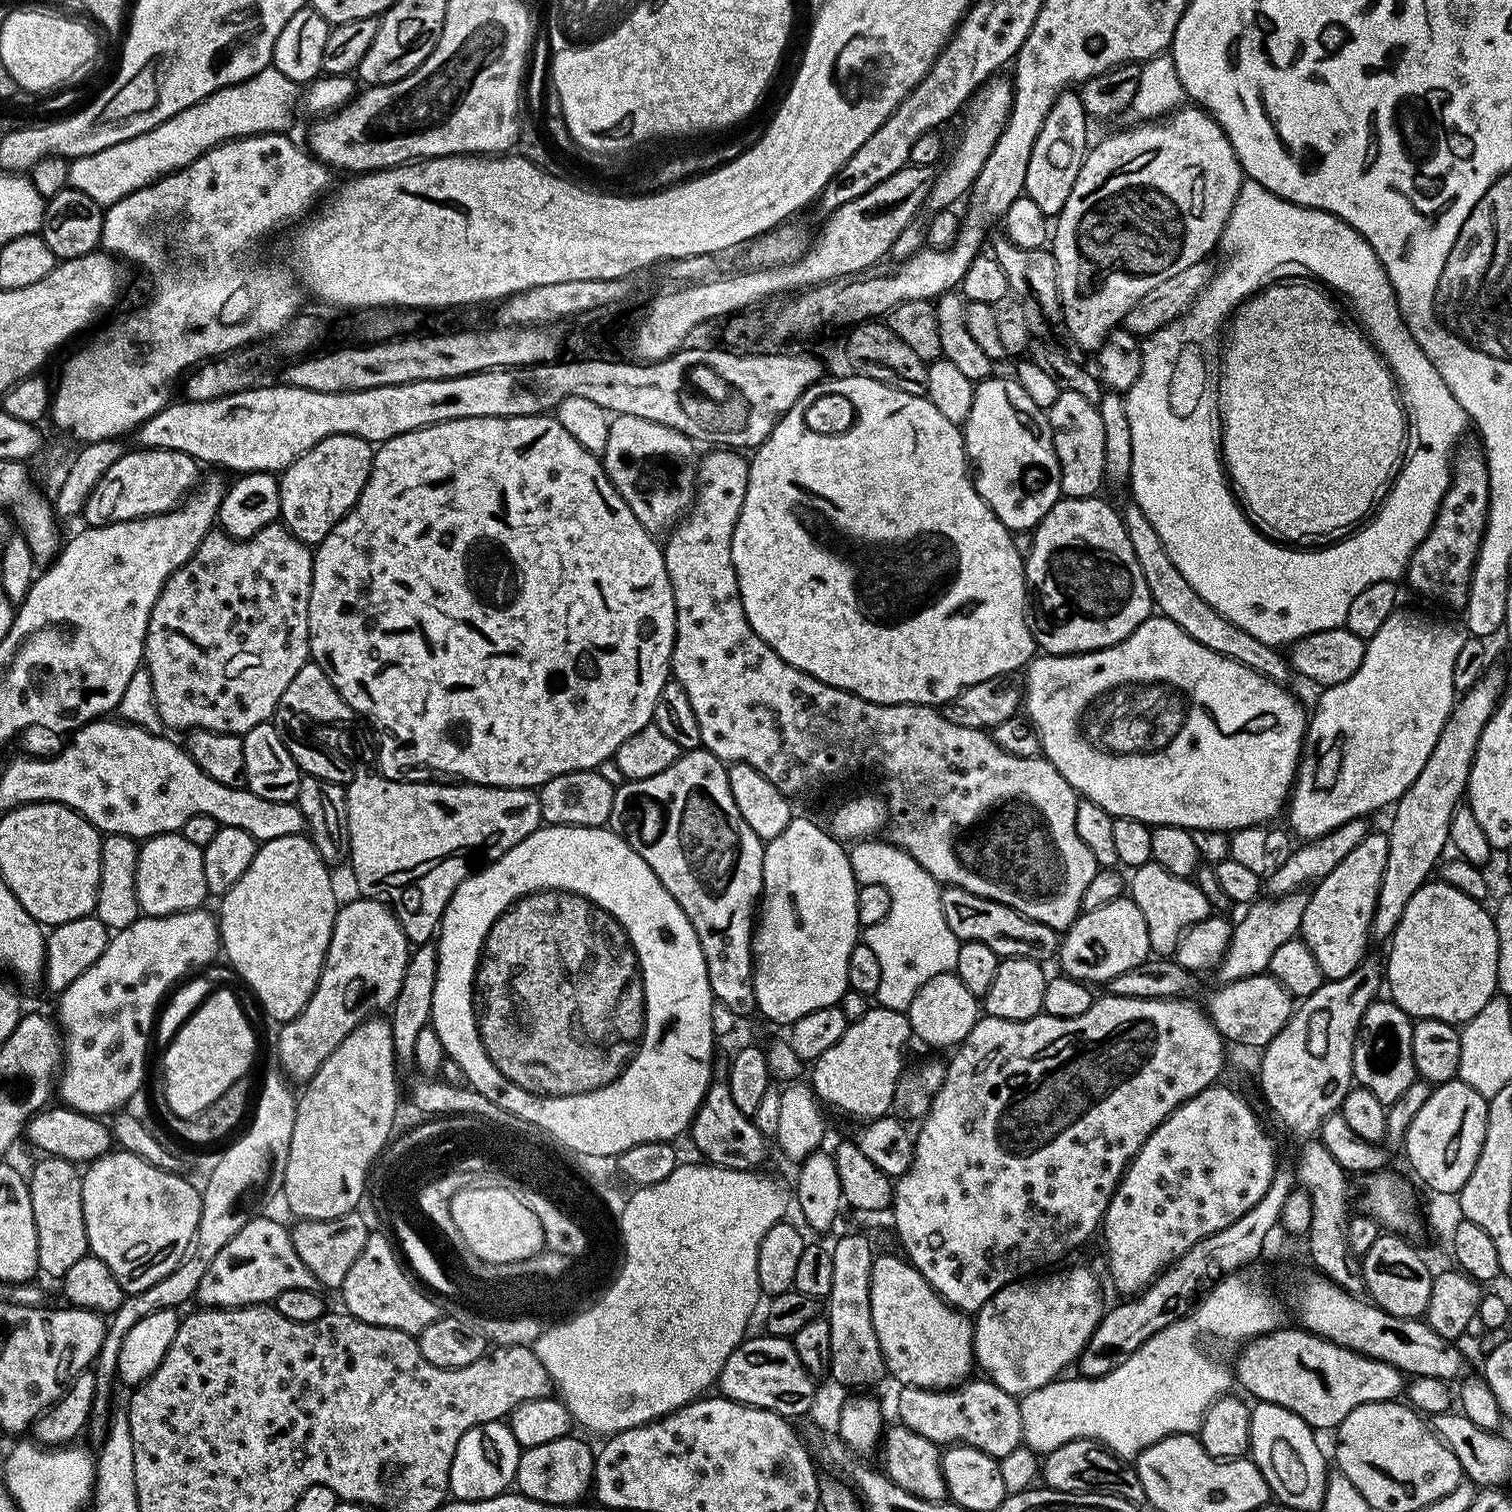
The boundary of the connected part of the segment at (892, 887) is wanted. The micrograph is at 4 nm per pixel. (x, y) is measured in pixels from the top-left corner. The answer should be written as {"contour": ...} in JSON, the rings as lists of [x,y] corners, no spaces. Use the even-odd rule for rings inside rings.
{"contour":[[[865,838],[853,843],[847,853],[857,885],[877,884],[884,886],[890,894],[889,913],[877,925],[865,927],[862,940],[870,946],[870,950],[874,950],[878,963],[882,965],[882,982],[878,982],[875,1003],[882,1008],[904,1012],[910,1006],[914,994],[918,994],[918,990],[922,990],[922,986],[926,986],[930,978],[938,978],[938,974],[946,974],[955,969],[962,941],[956,937],[954,930],[950,930],[946,922],[940,897],[941,885],[930,873],[922,870],[922,866],[918,866],[918,862],[909,852],[882,838]]]}

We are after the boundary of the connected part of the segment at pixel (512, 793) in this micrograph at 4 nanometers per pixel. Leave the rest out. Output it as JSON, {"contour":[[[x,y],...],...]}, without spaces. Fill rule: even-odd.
{"contour":[[[357,774],[346,785],[348,794],[346,798],[346,810],[348,811],[348,850],[350,853],[350,865],[358,880],[360,895],[361,897],[379,900],[387,904],[395,912],[398,922],[403,926],[408,941],[416,946],[431,941],[437,935],[440,920],[444,916],[444,911],[454,894],[454,890],[467,876],[472,875],[477,866],[483,866],[497,860],[499,856],[506,854],[506,850],[518,846],[518,842],[522,842],[522,838],[534,834],[534,830],[541,827],[542,824],[540,819],[540,797],[531,788],[491,788],[485,784],[470,784],[467,782],[432,783],[414,780],[388,780],[379,774],[373,774],[373,776]]]}

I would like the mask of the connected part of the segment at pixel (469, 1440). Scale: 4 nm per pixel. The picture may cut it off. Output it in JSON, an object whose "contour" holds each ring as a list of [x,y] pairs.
{"contour":[[[495,1420],[474,1426],[462,1434],[450,1466],[448,1490],[452,1500],[485,1500],[509,1491],[516,1483],[522,1449],[507,1423]]]}

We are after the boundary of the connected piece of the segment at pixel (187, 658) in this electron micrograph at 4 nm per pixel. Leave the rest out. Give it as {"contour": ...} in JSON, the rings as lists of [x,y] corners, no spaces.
{"contour":[[[283,523],[267,524],[258,534],[245,540],[235,540],[226,535],[223,530],[213,530],[200,543],[196,553],[174,573],[164,584],[154,602],[154,610],[150,614],[150,622],[144,639],[143,667],[147,669],[150,682],[153,683],[153,702],[165,729],[186,728],[185,730],[200,729],[202,731],[221,732],[224,735],[244,737],[254,726],[267,724],[275,717],[276,707],[290,686],[294,674],[302,670],[302,666],[309,663],[308,651],[308,615],[310,614],[310,594],[312,593],[312,557],[313,549],[294,538],[290,530]]]}

